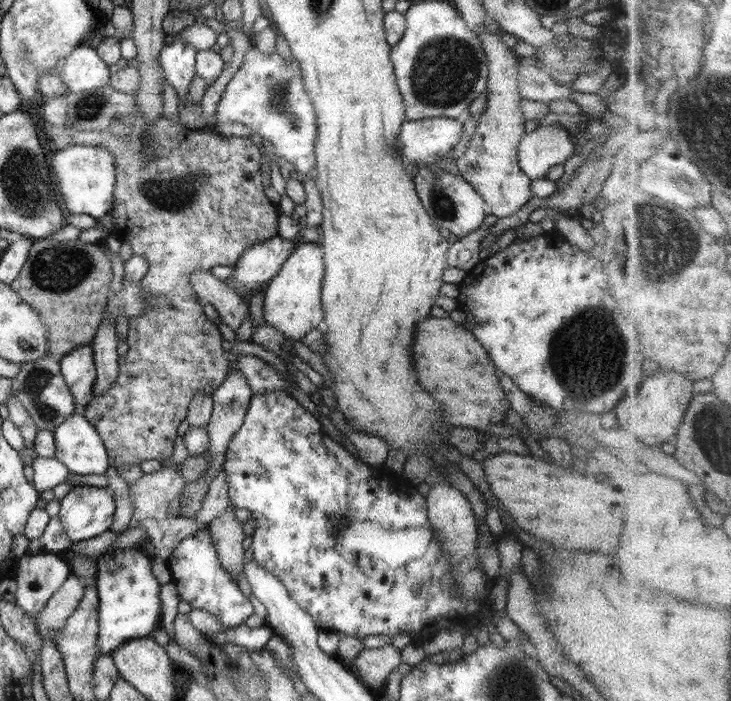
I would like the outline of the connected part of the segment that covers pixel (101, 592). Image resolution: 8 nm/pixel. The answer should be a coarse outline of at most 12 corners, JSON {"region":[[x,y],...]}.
{"region":[[138,549],[97,560],[98,654],[161,626],[160,582]]}

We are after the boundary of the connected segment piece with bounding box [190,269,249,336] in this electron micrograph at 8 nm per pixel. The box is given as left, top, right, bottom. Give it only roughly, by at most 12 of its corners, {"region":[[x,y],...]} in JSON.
{"region":[[196,269],[190,287],[235,332],[248,303],[209,271]]}

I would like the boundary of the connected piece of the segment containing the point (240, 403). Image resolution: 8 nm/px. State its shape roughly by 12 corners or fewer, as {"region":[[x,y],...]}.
{"region":[[236,367],[211,393],[208,484],[242,427],[253,392]]}

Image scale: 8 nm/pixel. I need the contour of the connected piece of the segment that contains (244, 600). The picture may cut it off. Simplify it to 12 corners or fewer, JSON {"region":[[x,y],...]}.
{"region":[[208,527],[167,560],[180,600],[228,629],[254,613]]}

